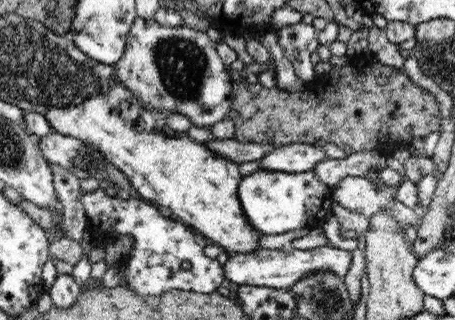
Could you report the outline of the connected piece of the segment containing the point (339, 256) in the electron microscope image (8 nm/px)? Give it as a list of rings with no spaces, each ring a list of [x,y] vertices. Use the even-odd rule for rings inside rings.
[[[329,245],[312,250],[263,250],[251,253],[231,253],[222,265],[224,278],[237,286],[265,286],[269,288],[289,289],[304,275],[318,271],[329,271],[344,277],[351,263],[351,253]]]

